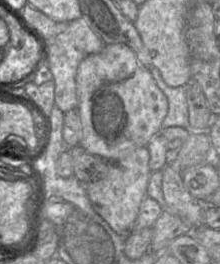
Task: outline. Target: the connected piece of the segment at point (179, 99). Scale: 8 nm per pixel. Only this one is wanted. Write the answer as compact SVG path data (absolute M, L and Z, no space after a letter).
M151 68L156 83L168 99L168 113L162 122L162 130L170 127L188 128L189 113L186 91L180 87L170 87L157 68Z

